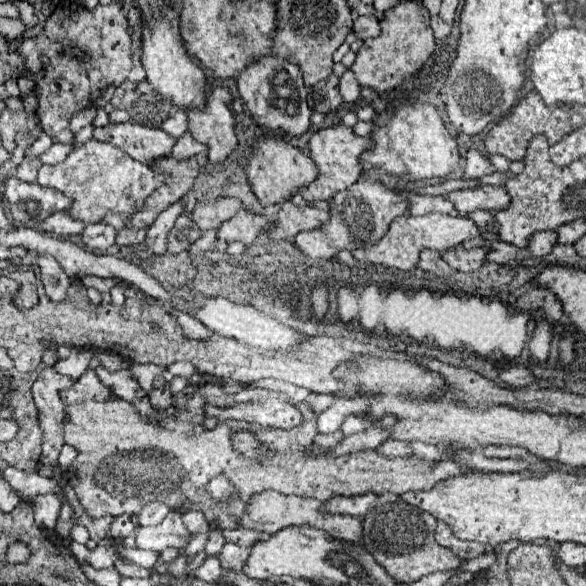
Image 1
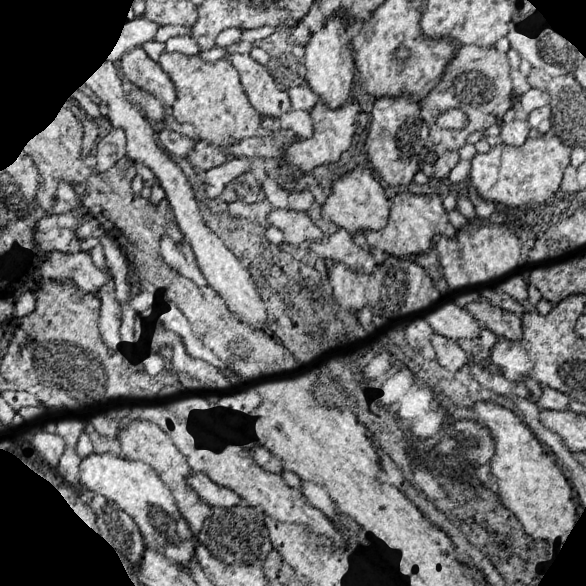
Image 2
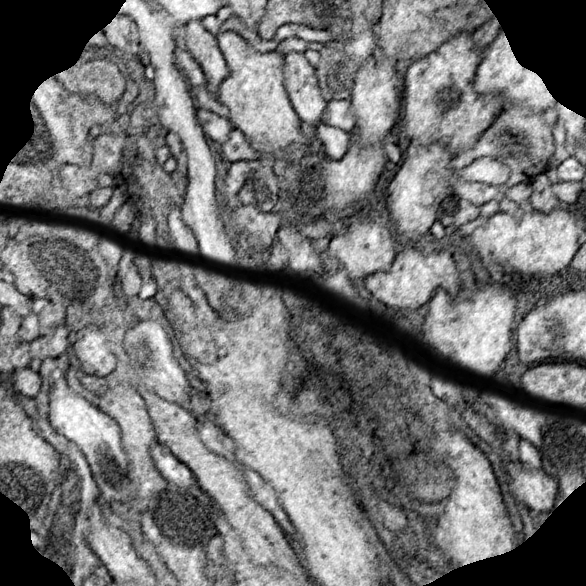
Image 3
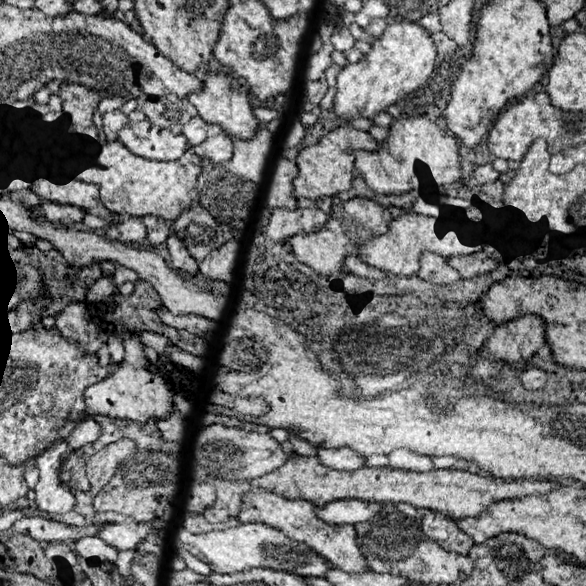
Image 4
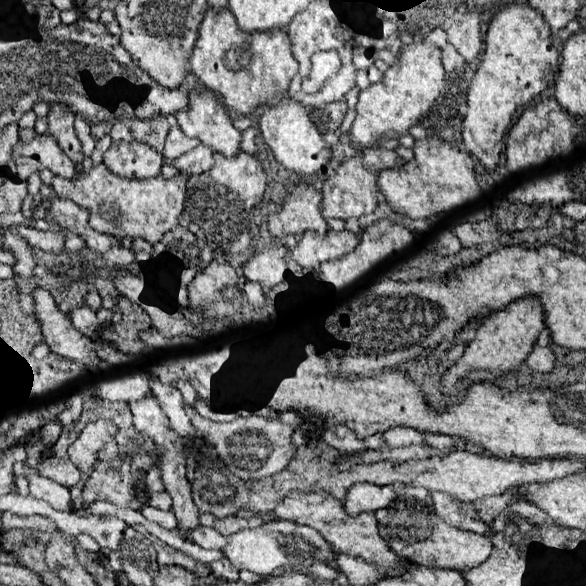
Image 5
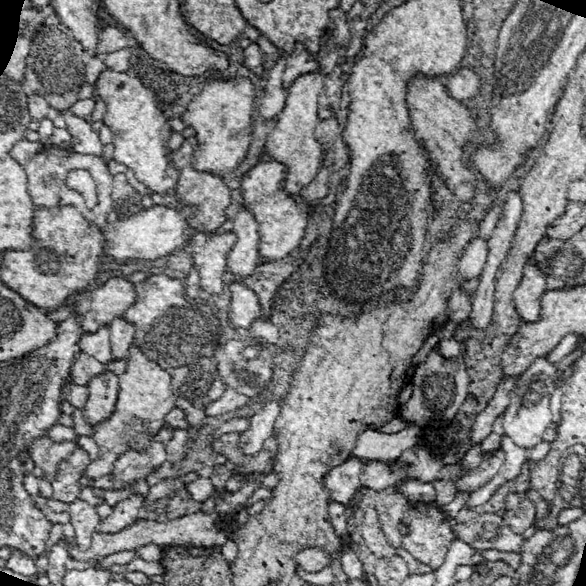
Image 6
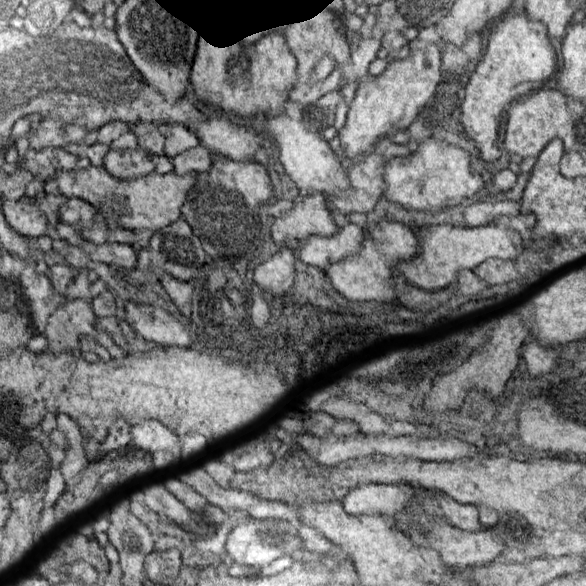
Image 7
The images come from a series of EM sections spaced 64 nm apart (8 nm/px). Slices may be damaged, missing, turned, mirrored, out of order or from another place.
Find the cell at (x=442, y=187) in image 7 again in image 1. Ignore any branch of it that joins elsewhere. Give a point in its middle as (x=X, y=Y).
(x=412, y=144)

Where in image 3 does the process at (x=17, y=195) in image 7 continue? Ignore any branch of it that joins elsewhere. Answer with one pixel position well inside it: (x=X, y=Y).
(x=184, y=5)

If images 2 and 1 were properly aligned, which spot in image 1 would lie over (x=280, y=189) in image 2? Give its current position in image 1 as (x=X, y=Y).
(x=214, y=212)

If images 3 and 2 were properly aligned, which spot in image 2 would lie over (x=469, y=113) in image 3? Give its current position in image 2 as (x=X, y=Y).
(x=422, y=68)

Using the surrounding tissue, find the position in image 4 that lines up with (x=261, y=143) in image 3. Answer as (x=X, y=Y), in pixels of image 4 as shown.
(x=168, y=205)

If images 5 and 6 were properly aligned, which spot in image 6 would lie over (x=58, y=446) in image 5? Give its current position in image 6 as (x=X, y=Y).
(x=370, y=567)

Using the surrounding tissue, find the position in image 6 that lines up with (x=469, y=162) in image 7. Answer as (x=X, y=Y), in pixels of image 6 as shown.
(x=225, y=83)

